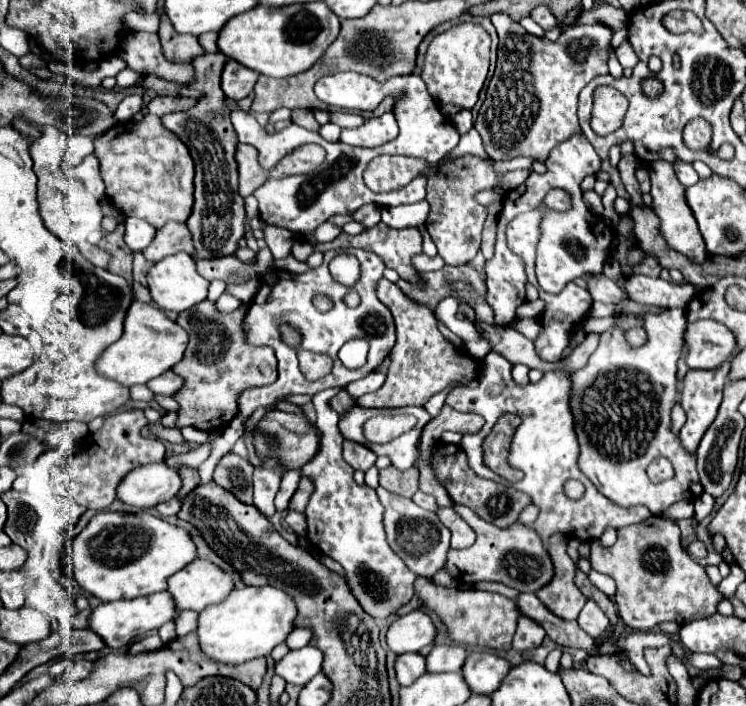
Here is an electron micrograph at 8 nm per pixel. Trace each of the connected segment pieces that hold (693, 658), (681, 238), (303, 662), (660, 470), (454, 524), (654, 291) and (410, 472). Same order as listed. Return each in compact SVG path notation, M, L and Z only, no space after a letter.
M690 653L688 663L701 670L723 666L716 656L704 653Z
M654 160L648 164L648 172L650 172L650 180L652 180L652 190L650 190L650 196L654 200L654 214L660 218L662 226L662 236L666 238L668 246L672 246L674 250L678 250L680 254L688 256L692 262L704 262L704 258L708 256L708 250L704 246L704 240L702 240L702 234L696 226L696 220L694 220L694 214L686 202L686 188L678 182L674 170L672 170L672 164L666 162L666 160Z
M304 646L300 650L290 650L276 664L276 674L282 676L286 682L304 686L318 672L322 672L322 660L324 660L324 654L316 646Z
M656 458L650 466L648 466L648 476L652 478L652 482L660 482L666 478L672 478L674 469L672 464L666 458Z
M438 508L436 514L438 514L440 522L444 522L444 526L452 532L452 548L468 548L474 544L474 540L476 540L474 530L454 510Z
M634 274L626 278L624 288L630 300L662 308L684 308L696 294L696 288L692 284L674 286L662 278L650 278L644 274Z
M388 466L386 470L380 470L380 486L392 494L412 498L418 490L418 476L418 468L398 470L394 466Z

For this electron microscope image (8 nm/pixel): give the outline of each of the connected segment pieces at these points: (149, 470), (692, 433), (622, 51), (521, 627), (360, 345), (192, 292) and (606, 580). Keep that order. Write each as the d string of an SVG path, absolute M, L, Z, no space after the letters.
M156 462L132 470L132 474L128 474L118 486L118 500L144 510L174 498L180 488L182 478L178 470L166 462Z
M726 362L720 370L690 370L686 374L680 404L688 414L688 422L679 432L686 450L694 452L708 426L714 422L722 402L728 370L730 364Z
M624 42L622 46L616 48L616 58L624 68L634 68L638 64L638 56L636 56L634 48L630 46L630 42Z
M520 614L518 628L514 634L514 650L524 652L530 648L536 648L536 646L540 646L544 636L546 636L546 632L540 624L536 624L532 618L526 618L524 614Z
M352 338L350 342L346 342L340 352L338 358L346 368L356 369L366 364L366 354L368 354L368 342L364 338Z
M184 252L172 254L172 256L168 256L168 258L152 264L152 268L148 272L148 288L150 288L152 300L162 310L176 312L176 314L182 312L182 310L192 308L194 304L198 304L202 300L206 300L208 286L210 286L210 282L198 274L194 260L188 254L184 254Z
M592 570L588 576L590 576L590 580L592 580L602 592L606 592L608 596L614 596L614 592L616 592L616 584L614 584L614 580L612 580L610 576L600 574L600 572L596 572L596 570Z

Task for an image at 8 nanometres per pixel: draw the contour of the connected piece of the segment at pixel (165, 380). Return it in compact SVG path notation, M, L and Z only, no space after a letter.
M172 370L170 374L162 374L160 378L154 378L152 382L148 382L148 388L154 394L162 394L162 396L174 396L176 392L180 392L182 386L184 386L184 378L180 378Z

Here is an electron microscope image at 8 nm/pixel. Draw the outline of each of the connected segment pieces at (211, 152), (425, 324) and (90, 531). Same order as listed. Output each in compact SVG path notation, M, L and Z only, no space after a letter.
M222 52L196 56L192 60L192 64L196 66L196 82L192 86L202 90L206 96L198 100L194 108L168 114L162 120L164 128L172 130L188 146L196 166L194 210L186 222L196 248L196 252L192 254L194 258L230 256L238 250L238 240L246 234L246 210L244 198L238 194L238 164L234 158L238 138L232 130L230 110L224 106L226 96L220 88L220 76L226 60L228 58Z
M380 278L376 296L384 302L396 322L396 346L390 352L390 368L386 384L376 394L362 398L364 408L400 408L400 406L424 406L434 394L454 384L468 384L478 378L480 362L460 348L456 350L444 336L436 336L436 318L432 310L412 298L408 298L396 284Z
M98 512L88 526L72 538L66 548L70 568L78 584L100 598L112 602L120 598L140 598L168 588L168 578L196 560L192 536L150 512Z

